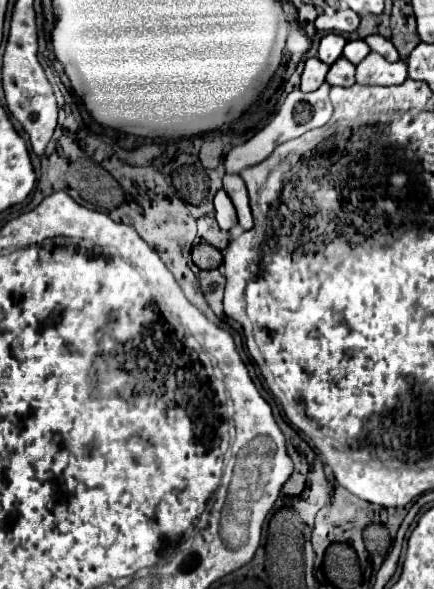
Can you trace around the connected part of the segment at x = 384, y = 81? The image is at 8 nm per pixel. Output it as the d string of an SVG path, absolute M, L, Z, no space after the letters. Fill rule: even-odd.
M369 52L357 64L357 82L367 86L393 86L401 84L407 78L407 64L403 60L389 62L383 60L377 52Z

